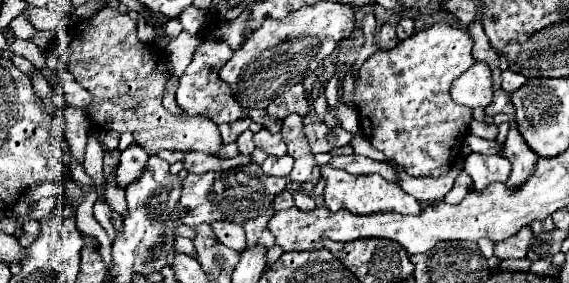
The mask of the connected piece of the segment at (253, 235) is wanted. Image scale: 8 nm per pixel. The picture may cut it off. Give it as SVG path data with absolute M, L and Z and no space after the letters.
M272 208L266 210L264 214L260 214L258 218L248 220L244 224L248 246L254 246L254 244L264 244L266 248L272 248L274 246L274 234L268 232L268 220L270 220L270 216L274 216L274 210Z

